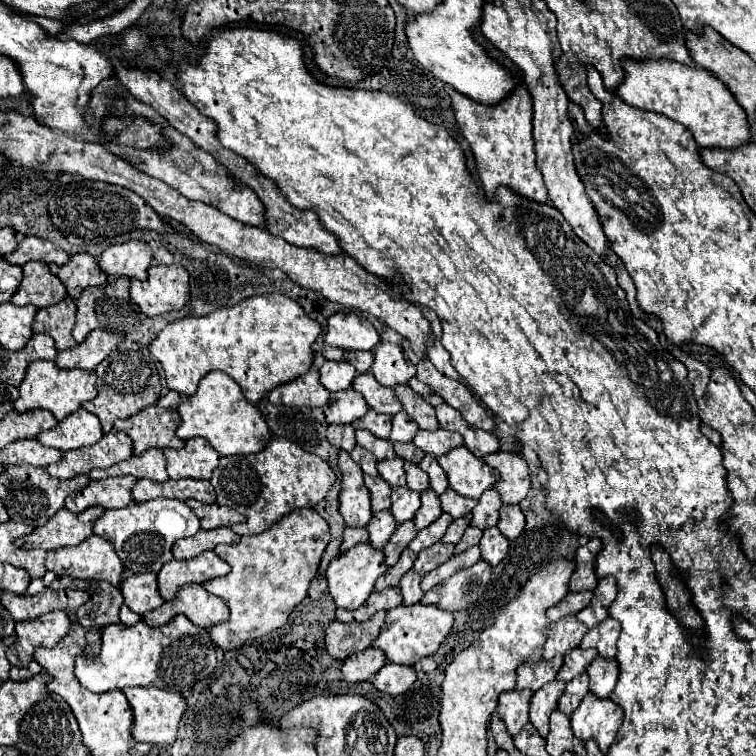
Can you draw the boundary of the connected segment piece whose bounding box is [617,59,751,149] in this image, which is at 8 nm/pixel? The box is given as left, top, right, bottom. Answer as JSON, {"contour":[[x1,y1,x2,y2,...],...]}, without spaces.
{"contour":[[623,59,625,81,617,89,617,95,637,109,661,113,681,125,685,125,699,147,737,149,751,141,747,113,731,95,731,91,707,69,679,65,675,61,633,61]]}

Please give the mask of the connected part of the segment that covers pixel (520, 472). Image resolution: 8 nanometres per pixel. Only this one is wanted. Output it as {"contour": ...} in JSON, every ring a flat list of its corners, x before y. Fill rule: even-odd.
{"contour":[[497,451,483,457,483,461,501,473,501,479,493,487,501,493,503,503,521,503,527,497,531,479,525,459,511,451]]}

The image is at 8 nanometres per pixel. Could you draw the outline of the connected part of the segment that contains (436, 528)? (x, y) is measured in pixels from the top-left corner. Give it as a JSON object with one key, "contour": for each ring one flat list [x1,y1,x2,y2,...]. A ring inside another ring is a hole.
{"contour":[[443,513,443,515,439,517,439,521,431,523,427,529,423,529,423,531,417,533,417,537,411,541,409,549,415,551,415,553,419,553,421,549,425,549,425,547,429,547,429,545,441,541,443,533,447,531,447,527,449,527,451,523,453,523,453,517,451,517,449,513]]}

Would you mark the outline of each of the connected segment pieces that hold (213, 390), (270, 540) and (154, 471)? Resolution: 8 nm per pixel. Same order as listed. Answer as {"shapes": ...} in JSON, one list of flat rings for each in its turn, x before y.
{"shapes":[[[211,371,207,377,199,381,199,389,195,395,185,399,179,405,179,415,181,415,181,425,177,429,177,435,181,439,193,439,193,437,203,437,209,441,209,445,219,453,219,455,247,455,247,453,259,453,267,447,271,441,271,431,259,413,255,405,251,405,239,385,219,373]],[[297,509,259,535,245,535,245,537,241,537,241,541,237,545,215,547,213,551,223,561,227,561,231,565,231,573,227,573,225,577,211,579,211,581,203,583,203,587,209,593,221,595,221,599,229,607,229,621,223,621,223,623,209,627,211,643,219,649,231,651,231,649,237,649,237,647,241,647,261,635,267,635,267,633,283,627,287,623,291,611,307,597,309,583,319,569,319,561,321,561,321,555,323,555,327,543,329,543,327,521,315,509]],[[147,449,143,455,133,455,127,461,121,461,109,469,91,469,91,479,107,479,107,477,119,477,119,475,133,475,137,479,153,479,153,481,167,481,167,469,165,469,165,457,159,449]]]}

